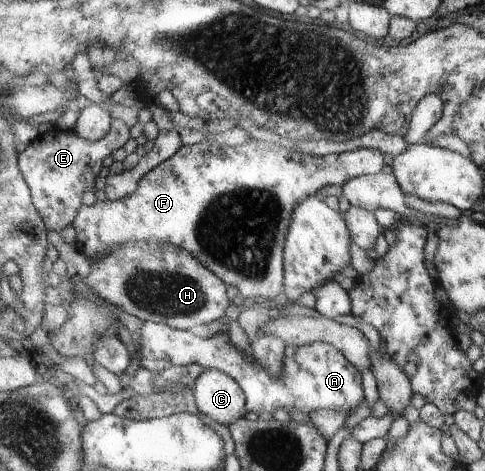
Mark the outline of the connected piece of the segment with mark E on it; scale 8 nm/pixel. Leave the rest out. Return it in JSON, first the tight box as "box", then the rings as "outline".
{"box":[19,120,131,232],"outline":[[[115,120],[107,137],[99,141],[89,141],[73,130],[65,132],[57,127],[47,127],[44,133],[32,140],[19,154],[20,170],[31,187],[35,207],[42,215],[47,230],[59,232],[68,225],[73,226],[79,210],[83,208],[84,193],[95,190],[94,181],[104,169],[102,161],[128,143],[131,138],[130,129],[124,121]]]}

